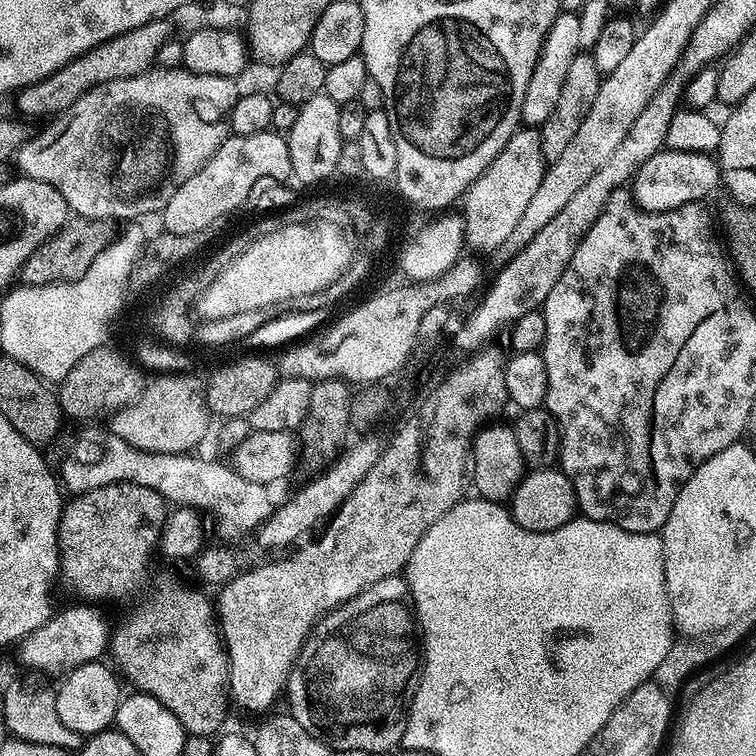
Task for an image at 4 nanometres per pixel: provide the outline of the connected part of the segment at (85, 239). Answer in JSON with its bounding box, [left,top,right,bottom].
[19,215,117,288]

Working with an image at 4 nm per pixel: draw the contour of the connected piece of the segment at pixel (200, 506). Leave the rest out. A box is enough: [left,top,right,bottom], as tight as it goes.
[134,453,274,542]

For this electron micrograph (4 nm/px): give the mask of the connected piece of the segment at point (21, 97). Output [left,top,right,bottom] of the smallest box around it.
[14,20,166,120]

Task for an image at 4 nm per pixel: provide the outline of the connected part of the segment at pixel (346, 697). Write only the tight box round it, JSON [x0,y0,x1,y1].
[286,574,422,754]

